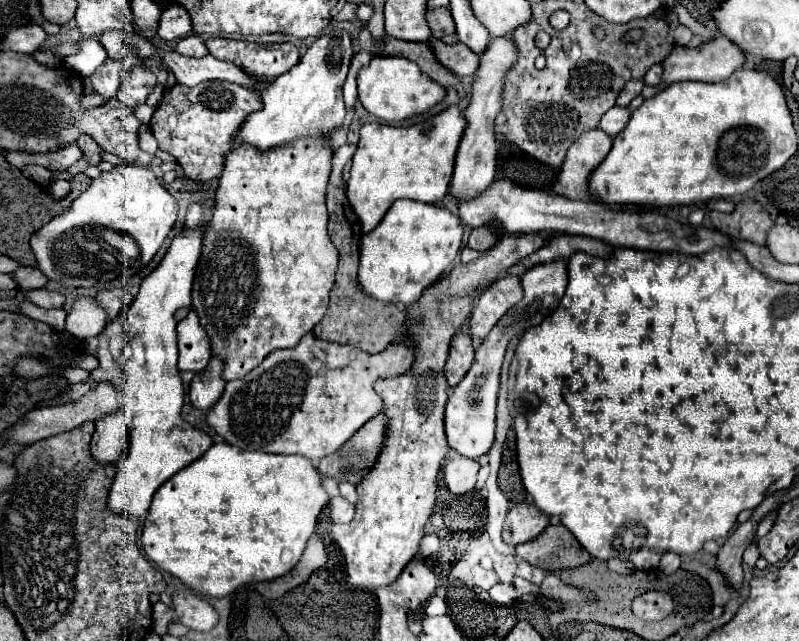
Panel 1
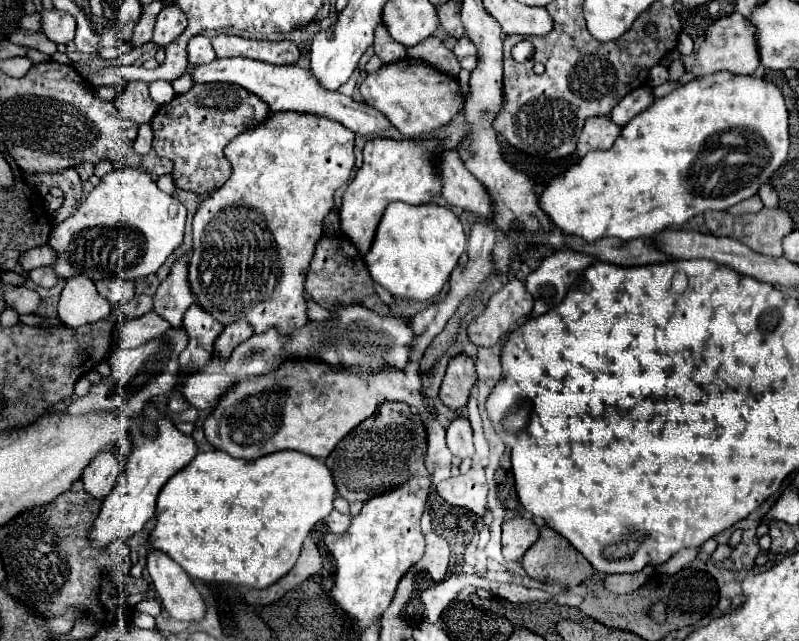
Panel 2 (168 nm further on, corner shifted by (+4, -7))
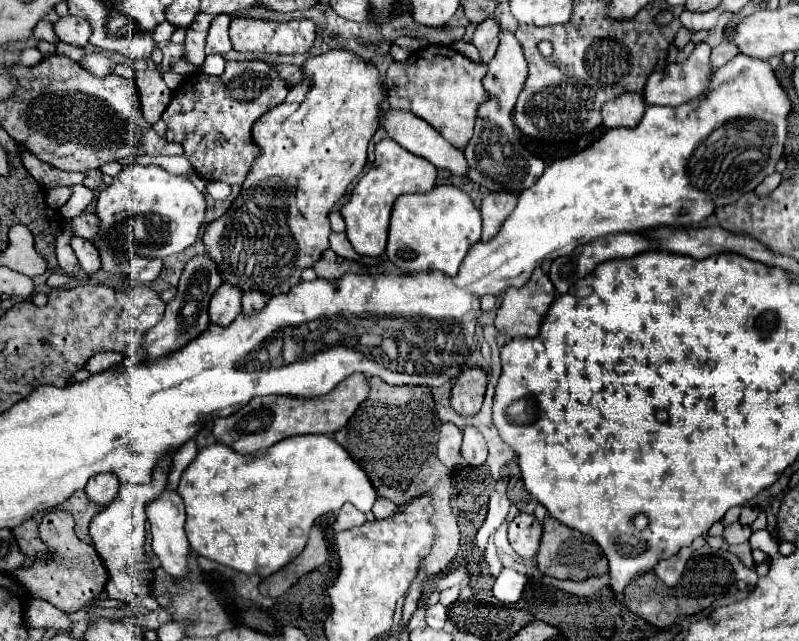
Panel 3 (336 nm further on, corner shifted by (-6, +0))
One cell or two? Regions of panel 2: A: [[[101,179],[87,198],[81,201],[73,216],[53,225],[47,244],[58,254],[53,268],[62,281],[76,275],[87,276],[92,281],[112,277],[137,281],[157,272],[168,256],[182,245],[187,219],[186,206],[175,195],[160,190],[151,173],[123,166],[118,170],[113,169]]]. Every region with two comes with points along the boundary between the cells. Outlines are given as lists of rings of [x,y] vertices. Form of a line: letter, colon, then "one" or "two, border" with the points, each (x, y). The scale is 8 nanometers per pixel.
A: one

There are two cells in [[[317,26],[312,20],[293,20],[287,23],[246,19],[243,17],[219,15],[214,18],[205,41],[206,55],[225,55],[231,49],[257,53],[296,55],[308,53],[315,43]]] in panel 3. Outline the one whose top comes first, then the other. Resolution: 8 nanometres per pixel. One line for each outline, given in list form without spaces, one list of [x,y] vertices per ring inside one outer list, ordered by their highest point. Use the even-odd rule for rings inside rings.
[[[225,14],[214,18],[205,41],[206,55],[220,54],[224,56],[233,49],[232,42],[229,39],[231,18],[231,16],[225,16]]]
[[[235,16],[231,18],[229,39],[236,51],[251,51],[257,53],[296,55],[308,53],[315,43],[317,26],[312,20],[293,20],[287,23],[246,19]]]

